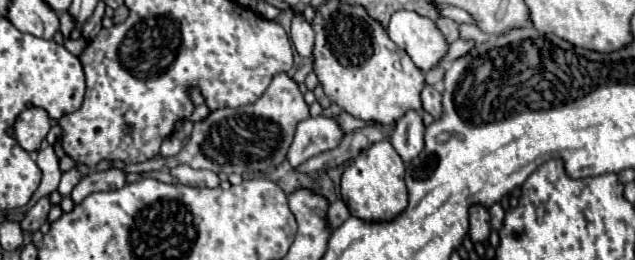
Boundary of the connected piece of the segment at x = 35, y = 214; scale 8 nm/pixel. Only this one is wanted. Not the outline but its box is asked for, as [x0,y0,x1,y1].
[21,197,51,233]

